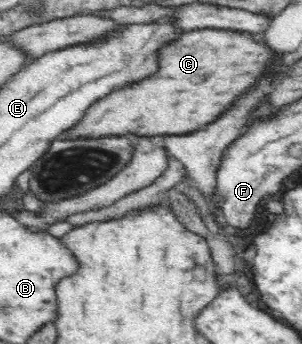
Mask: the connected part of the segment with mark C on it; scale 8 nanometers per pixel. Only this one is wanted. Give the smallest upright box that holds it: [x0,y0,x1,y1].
[63,30,271,140]

